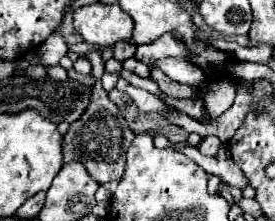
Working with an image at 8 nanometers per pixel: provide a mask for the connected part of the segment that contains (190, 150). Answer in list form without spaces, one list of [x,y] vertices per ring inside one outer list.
[[[164,136],[155,137],[154,144],[158,148],[171,147],[176,151],[185,153],[199,167],[203,167],[209,175],[217,175],[221,181],[231,183],[233,187],[243,189],[247,185],[247,181],[241,177],[241,169],[237,169],[237,165],[231,159],[231,153],[229,153],[229,147],[227,145],[221,145],[221,149],[219,149],[219,153],[215,157],[205,157],[205,155],[199,153],[197,147],[191,147],[187,143],[173,143]]]

